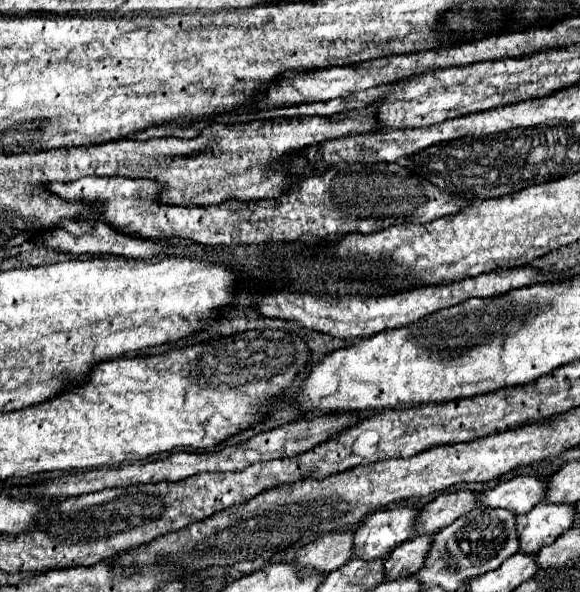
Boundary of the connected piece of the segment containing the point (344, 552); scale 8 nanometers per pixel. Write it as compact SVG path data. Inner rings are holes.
M326 533L298 549L294 563L304 569L316 569L322 575L342 567L352 559L354 533Z

